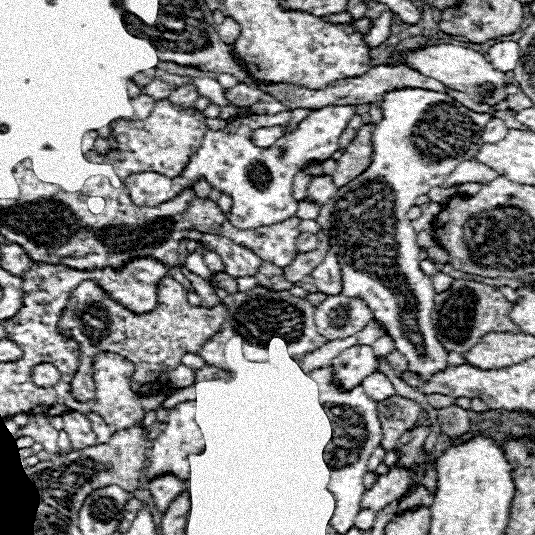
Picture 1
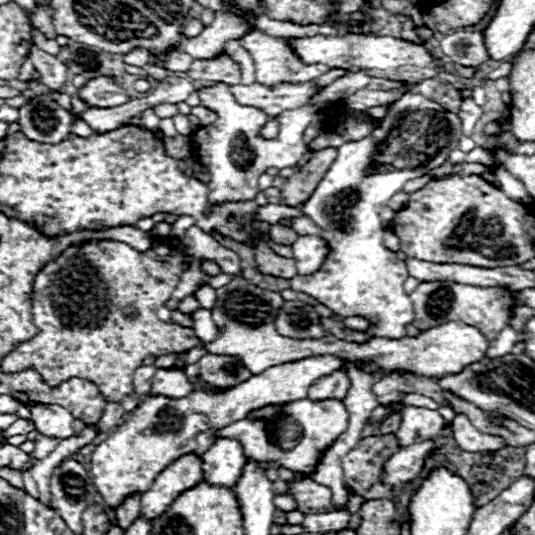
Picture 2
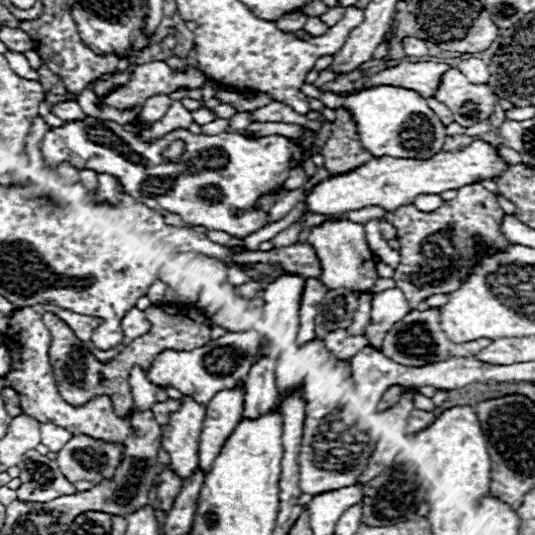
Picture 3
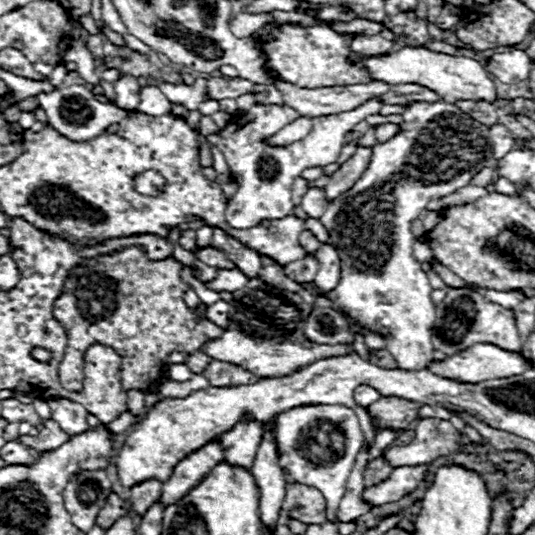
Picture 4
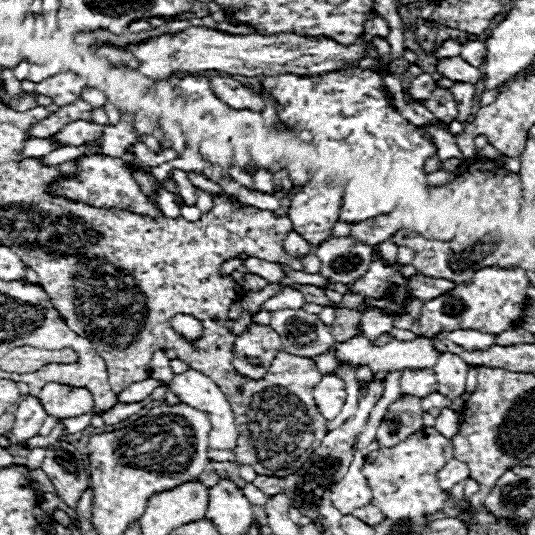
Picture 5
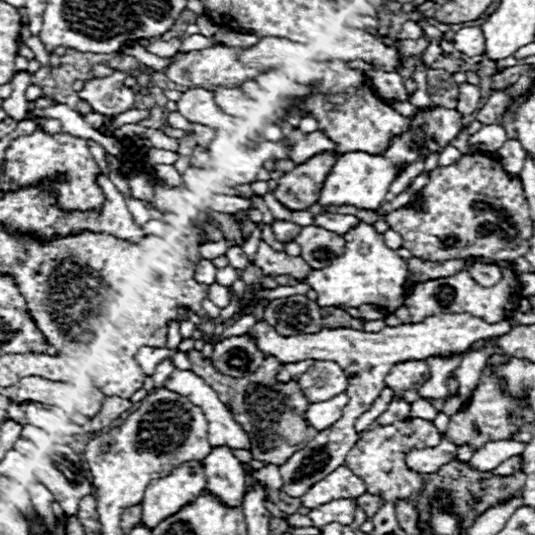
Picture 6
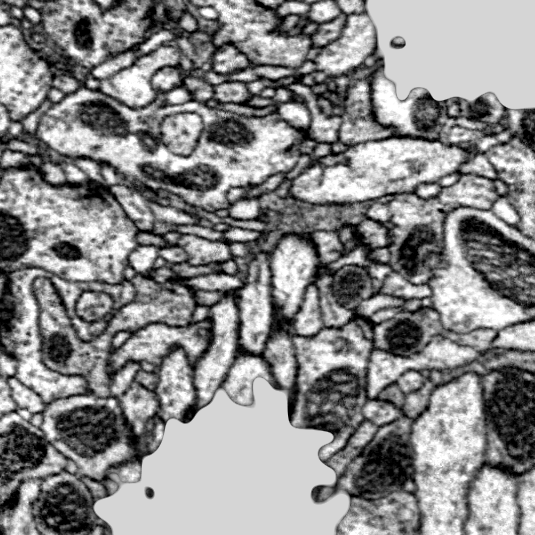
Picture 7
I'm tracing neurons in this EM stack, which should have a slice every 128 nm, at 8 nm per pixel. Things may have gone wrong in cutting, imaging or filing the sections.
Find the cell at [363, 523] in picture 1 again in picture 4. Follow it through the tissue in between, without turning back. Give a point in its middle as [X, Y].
[352, 506]

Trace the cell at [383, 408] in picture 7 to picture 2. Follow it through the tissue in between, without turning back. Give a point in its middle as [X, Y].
[362, 278]

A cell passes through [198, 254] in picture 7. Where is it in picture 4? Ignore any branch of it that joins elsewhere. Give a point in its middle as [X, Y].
[246, 260]

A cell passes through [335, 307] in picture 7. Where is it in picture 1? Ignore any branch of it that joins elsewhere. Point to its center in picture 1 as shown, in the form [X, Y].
[353, 365]

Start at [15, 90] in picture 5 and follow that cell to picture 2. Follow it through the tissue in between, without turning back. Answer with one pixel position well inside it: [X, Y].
[8, 114]

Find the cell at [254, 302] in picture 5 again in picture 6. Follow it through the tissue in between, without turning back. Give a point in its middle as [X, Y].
[271, 263]

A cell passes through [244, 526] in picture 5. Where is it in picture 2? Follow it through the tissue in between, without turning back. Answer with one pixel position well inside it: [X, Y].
[223, 463]

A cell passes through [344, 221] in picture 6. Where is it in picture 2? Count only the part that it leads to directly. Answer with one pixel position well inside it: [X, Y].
[303, 226]

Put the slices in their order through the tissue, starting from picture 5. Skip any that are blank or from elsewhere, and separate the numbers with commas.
5, 6, 2, 4, 1, 3, 7

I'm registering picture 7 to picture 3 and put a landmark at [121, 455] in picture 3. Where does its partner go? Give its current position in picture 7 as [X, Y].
[105, 423]

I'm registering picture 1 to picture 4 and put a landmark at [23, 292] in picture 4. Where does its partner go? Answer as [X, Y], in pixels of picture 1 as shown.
[26, 308]

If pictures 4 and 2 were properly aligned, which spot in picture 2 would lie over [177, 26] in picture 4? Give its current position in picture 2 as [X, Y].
[140, 28]

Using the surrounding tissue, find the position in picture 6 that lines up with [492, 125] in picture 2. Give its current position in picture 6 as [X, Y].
[496, 120]

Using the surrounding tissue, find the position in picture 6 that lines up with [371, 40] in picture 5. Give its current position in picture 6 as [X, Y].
[362, 31]

